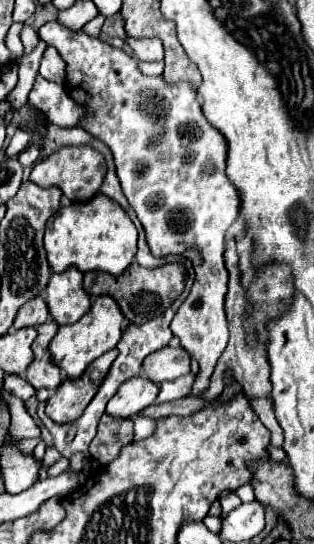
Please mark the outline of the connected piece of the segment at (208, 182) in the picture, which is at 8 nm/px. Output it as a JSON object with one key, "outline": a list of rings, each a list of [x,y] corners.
{"outline":[[[57,20],[44,24],[38,30],[38,35],[46,45],[56,47],[56,51],[64,59],[66,63],[64,87],[68,95],[72,95],[72,99],[88,111],[88,115],[80,121],[78,127],[86,129],[92,137],[104,141],[110,147],[122,191],[146,231],[152,255],[157,258],[177,255],[183,252],[184,246],[186,249],[184,255],[189,252],[194,259],[196,281],[190,289],[190,295],[186,297],[176,317],[172,319],[170,329],[180,339],[180,345],[200,363],[200,373],[190,391],[192,397],[198,397],[208,389],[214,365],[218,357],[224,353],[228,343],[228,323],[224,313],[228,271],[224,267],[224,243],[228,229],[232,227],[232,223],[240,213],[242,199],[238,189],[226,175],[226,155],[228,155],[226,139],[218,129],[214,129],[206,121],[192,83],[168,85],[162,79],[162,75],[158,77],[144,75],[138,69],[138,59],[134,55],[118,47],[112,47],[100,37],[90,37],[82,29],[70,31]]]}

